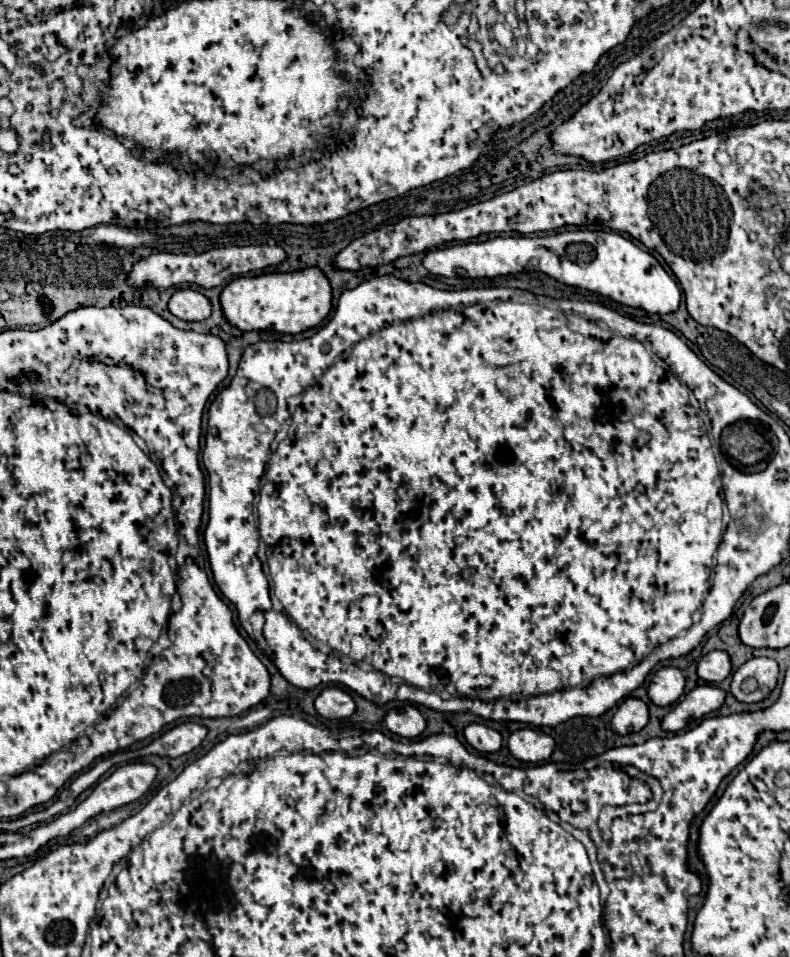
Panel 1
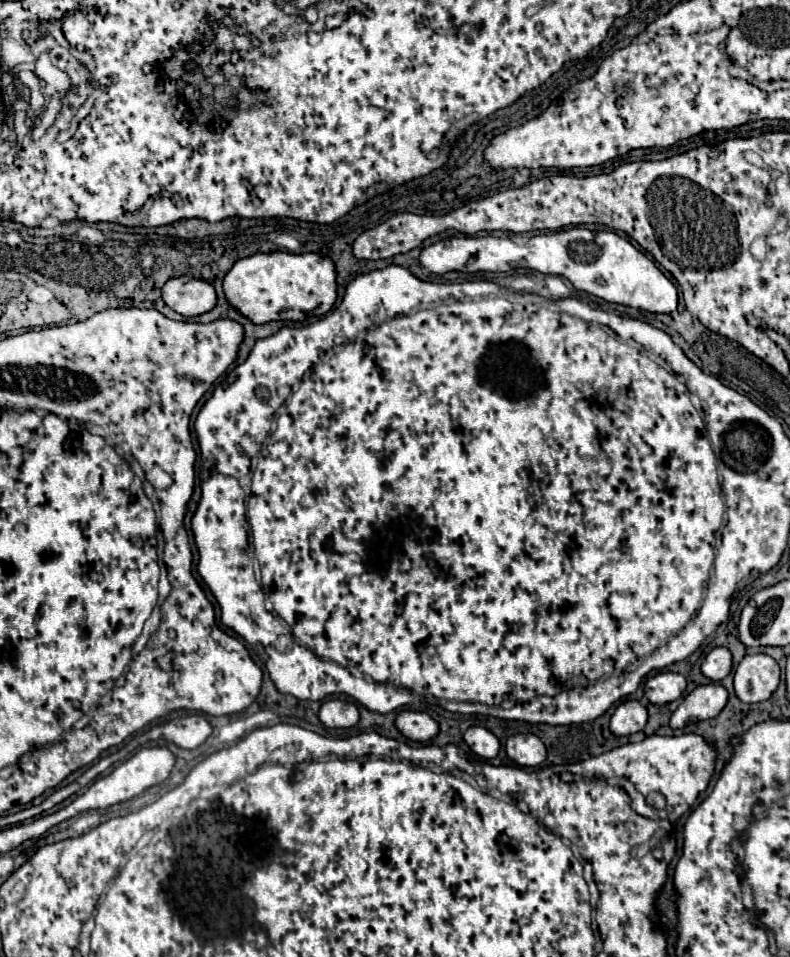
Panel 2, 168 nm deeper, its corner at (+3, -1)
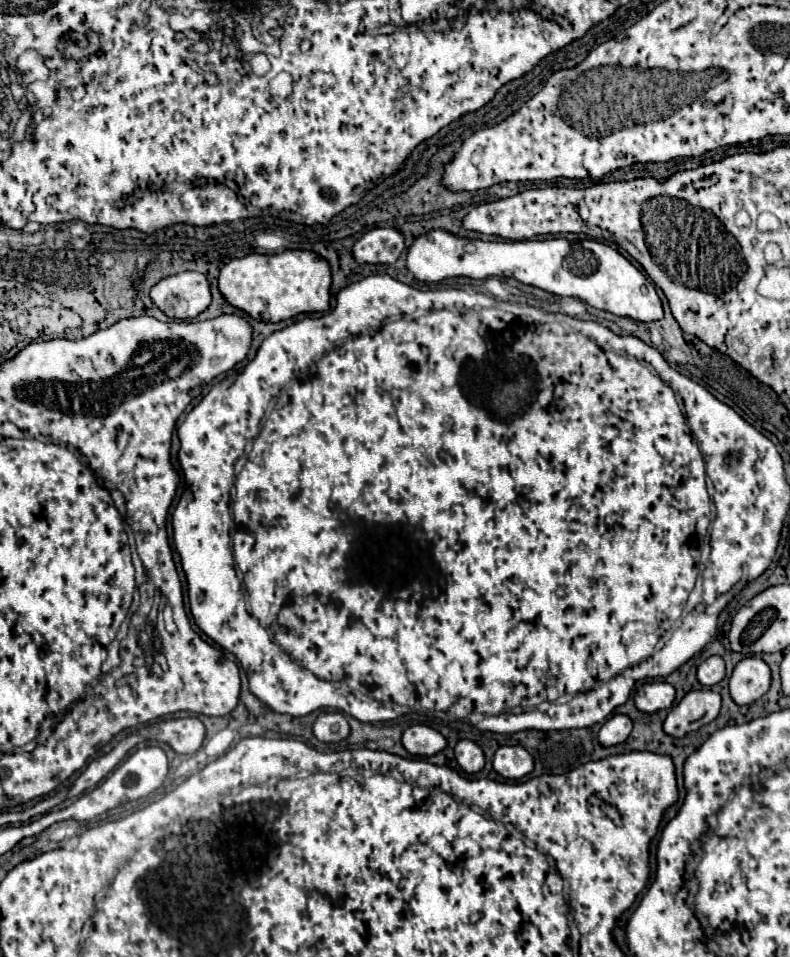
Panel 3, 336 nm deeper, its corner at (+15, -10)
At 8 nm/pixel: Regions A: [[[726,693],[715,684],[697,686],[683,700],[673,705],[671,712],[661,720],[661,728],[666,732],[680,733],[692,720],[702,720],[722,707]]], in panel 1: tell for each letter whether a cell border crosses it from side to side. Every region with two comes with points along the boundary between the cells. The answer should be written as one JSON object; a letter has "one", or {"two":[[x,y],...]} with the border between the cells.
{"A":"one"}

